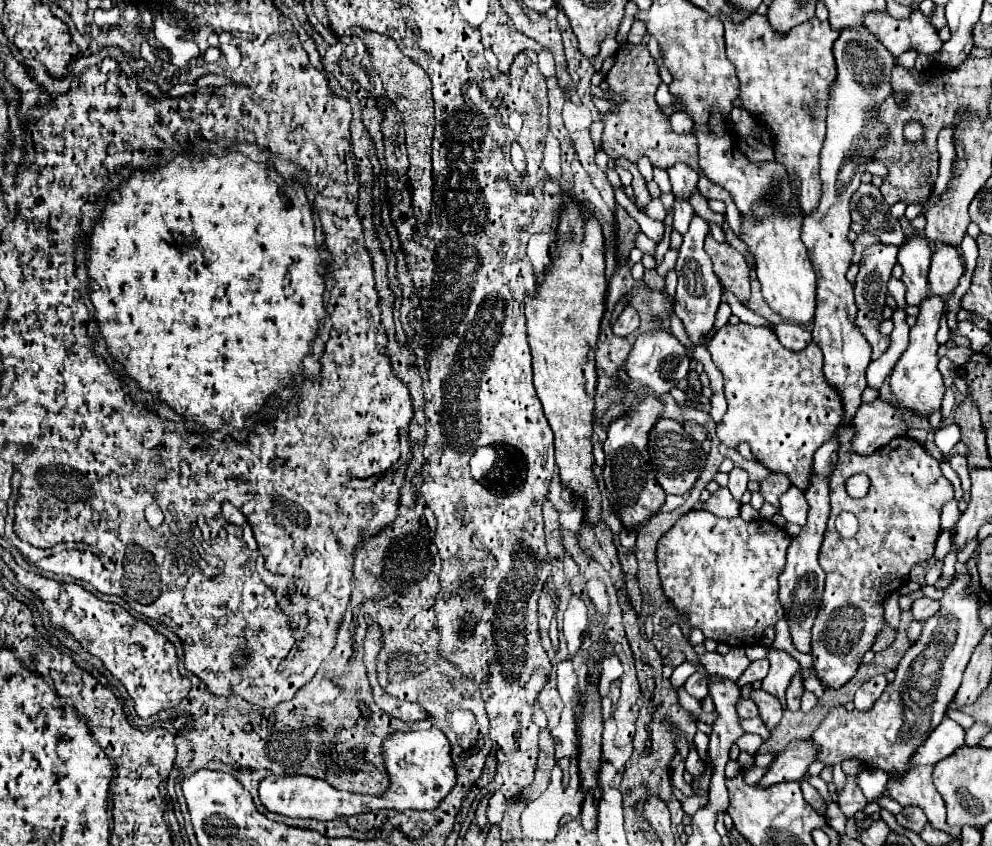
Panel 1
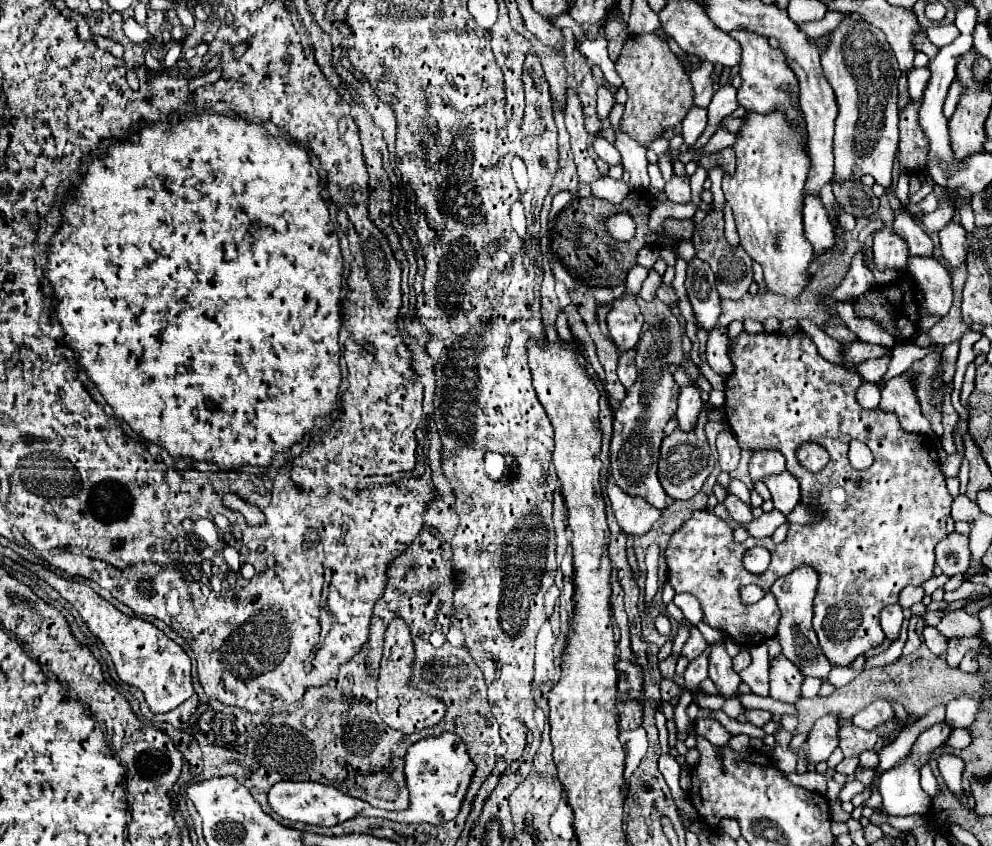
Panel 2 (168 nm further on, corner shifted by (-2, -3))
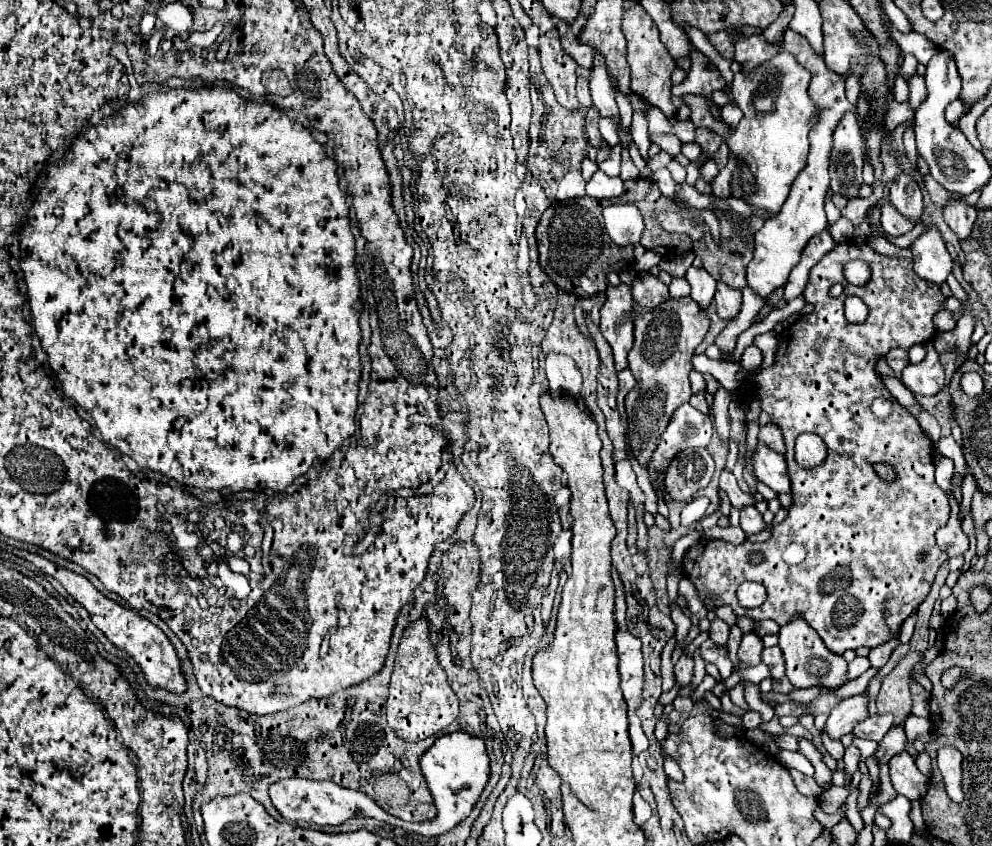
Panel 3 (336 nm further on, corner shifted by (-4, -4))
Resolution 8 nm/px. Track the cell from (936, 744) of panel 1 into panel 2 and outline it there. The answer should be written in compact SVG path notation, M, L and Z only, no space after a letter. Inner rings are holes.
M941 722L941 724L935 724L931 726L929 730L925 730L917 742L913 744L911 752L907 754L907 758L903 762L899 762L897 766L885 770L877 780L875 780L875 786L877 786L877 792L881 794L883 798L883 804L879 806L879 810L883 814L889 814L889 816L909 816L909 814L927 814L929 808L931 808L931 798L921 790L919 786L919 772L923 766L929 764L931 760L931 752L935 752L937 748L945 746L949 734L951 734L951 726Z

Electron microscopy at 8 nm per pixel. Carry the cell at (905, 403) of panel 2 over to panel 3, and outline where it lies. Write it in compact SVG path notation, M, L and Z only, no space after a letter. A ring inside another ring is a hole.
M927 343L927 357L903 371L903 385L919 395L935 395L943 389L943 383L945 371L939 363L939 355L935 353L933 343Z

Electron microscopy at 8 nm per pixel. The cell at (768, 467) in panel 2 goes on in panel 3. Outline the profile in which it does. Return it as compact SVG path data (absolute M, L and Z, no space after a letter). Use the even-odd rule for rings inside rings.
M767 423L765 427L761 427L759 431L759 439L767 441L767 445L771 445L771 449L775 449L777 453L785 453L785 443L783 443L783 433L777 425Z

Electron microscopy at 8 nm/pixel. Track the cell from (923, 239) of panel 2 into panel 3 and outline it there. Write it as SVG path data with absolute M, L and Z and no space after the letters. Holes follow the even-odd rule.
M899 173L891 187L891 201L893 205L899 209L899 213L907 215L911 221L919 221L921 213L923 213L923 197L921 197L921 189L915 183L915 179L907 173Z

